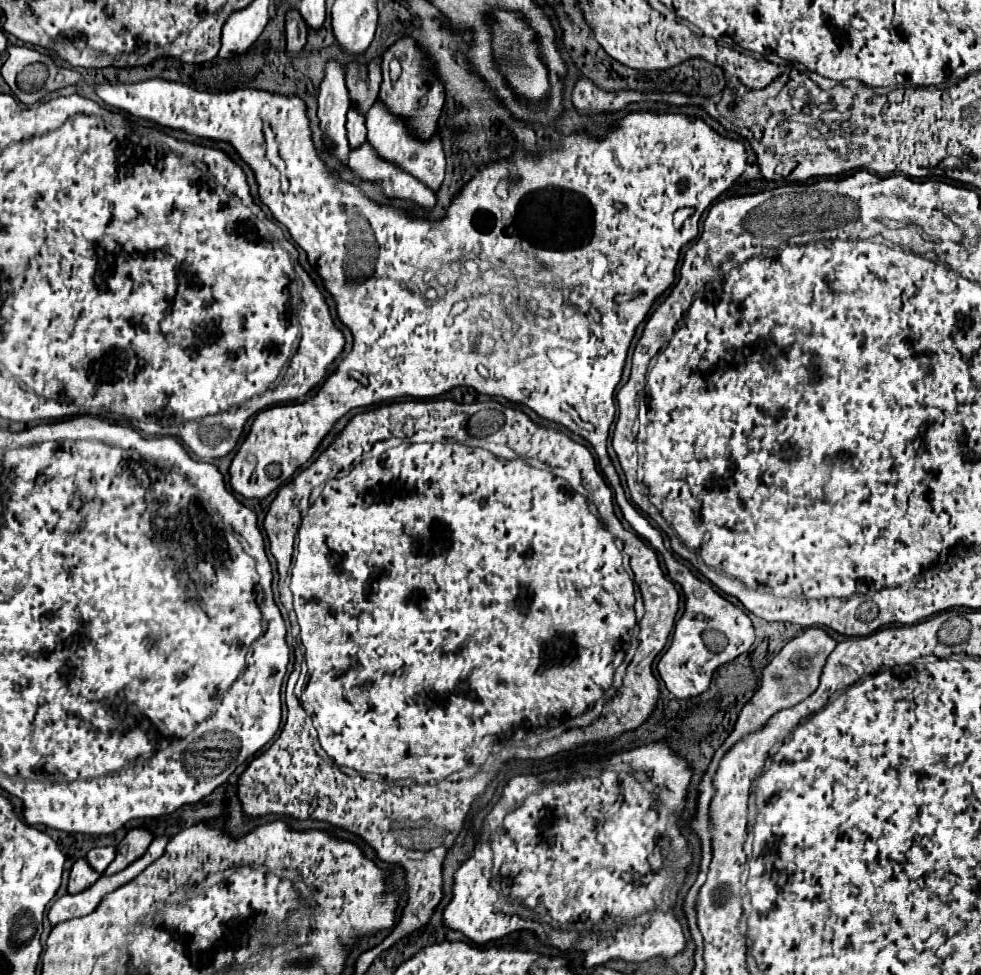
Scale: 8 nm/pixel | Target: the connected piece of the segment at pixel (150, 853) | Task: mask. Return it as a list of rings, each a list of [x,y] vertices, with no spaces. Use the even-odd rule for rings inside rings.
[[[157,836],[151,846],[147,848],[145,856],[141,856],[139,860],[135,860],[133,864],[129,864],[125,870],[113,874],[113,876],[101,876],[93,886],[89,886],[87,890],[79,892],[79,894],[65,894],[61,898],[57,898],[53,902],[53,906],[49,908],[49,922],[55,926],[59,922],[71,920],[71,918],[79,918],[79,916],[87,916],[89,912],[93,912],[93,908],[99,904],[99,900],[113,892],[115,888],[119,888],[121,884],[133,880],[137,874],[141,874],[151,862],[155,862],[159,856],[163,856],[165,846],[169,842],[169,836]]]

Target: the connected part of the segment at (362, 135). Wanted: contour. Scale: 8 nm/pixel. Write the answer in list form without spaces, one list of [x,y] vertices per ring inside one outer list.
[[[351,104],[347,112],[347,138],[349,138],[351,148],[357,148],[357,144],[363,144],[367,140],[365,116],[359,112],[357,104]]]

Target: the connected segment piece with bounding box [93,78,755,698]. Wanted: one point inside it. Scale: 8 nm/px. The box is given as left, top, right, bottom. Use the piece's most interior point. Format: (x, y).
(614, 195)

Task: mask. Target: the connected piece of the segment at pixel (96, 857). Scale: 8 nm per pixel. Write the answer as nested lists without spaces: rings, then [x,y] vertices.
[[[105,846],[105,848],[93,848],[87,854],[87,862],[91,864],[93,870],[97,870],[99,874],[105,872],[105,868],[113,862],[115,858],[115,846]]]

